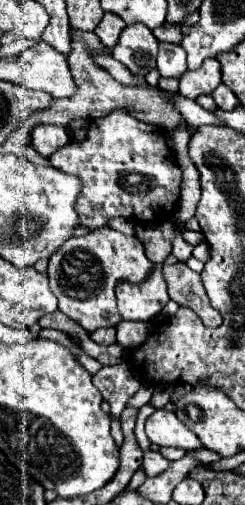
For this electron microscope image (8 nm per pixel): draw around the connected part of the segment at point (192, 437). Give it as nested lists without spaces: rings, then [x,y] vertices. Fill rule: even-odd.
[[[156,410],[146,420],[146,436],[156,446],[174,446],[174,448],[184,448],[186,452],[204,448],[204,444],[196,438],[196,434],[190,432],[176,418],[176,414],[168,410]]]

